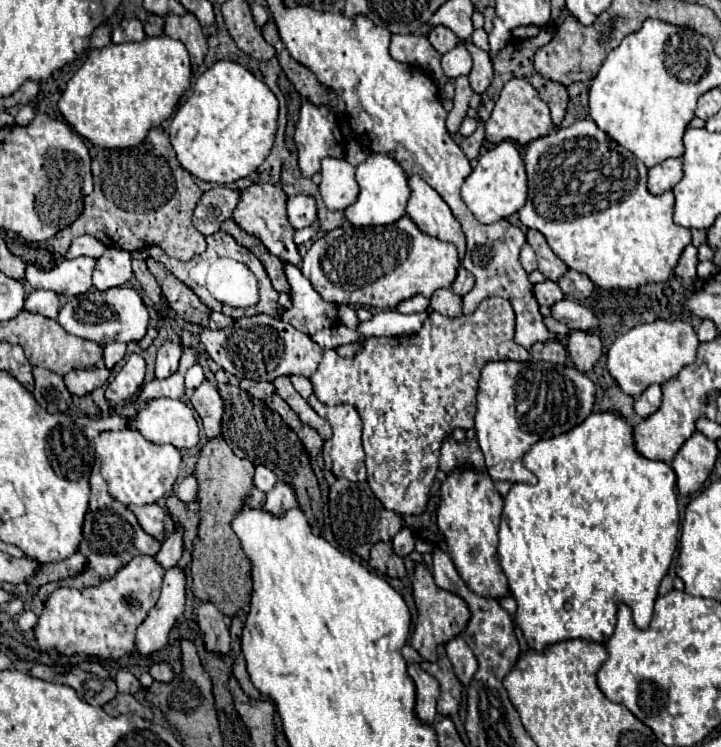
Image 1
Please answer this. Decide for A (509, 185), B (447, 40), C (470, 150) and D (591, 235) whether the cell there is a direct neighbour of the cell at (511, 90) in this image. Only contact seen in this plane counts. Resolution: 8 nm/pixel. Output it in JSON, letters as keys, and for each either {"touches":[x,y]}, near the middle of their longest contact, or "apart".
{"A":{"touches":[510,142]},"B":"apart","C":{"touches":[484,130]},"D":{"touches":[540,137]}}

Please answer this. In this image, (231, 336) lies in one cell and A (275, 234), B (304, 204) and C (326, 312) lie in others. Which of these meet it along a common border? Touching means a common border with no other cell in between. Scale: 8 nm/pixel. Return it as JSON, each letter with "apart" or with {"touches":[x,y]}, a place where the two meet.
{"A":"apart","B":"apart","C":{"touches":[293,326]}}

